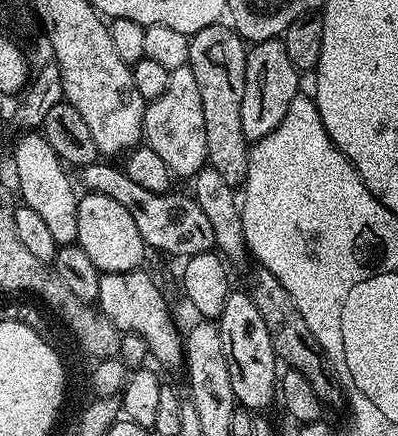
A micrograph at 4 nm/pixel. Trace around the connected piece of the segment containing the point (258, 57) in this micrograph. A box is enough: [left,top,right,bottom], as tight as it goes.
[240,38,300,141]

